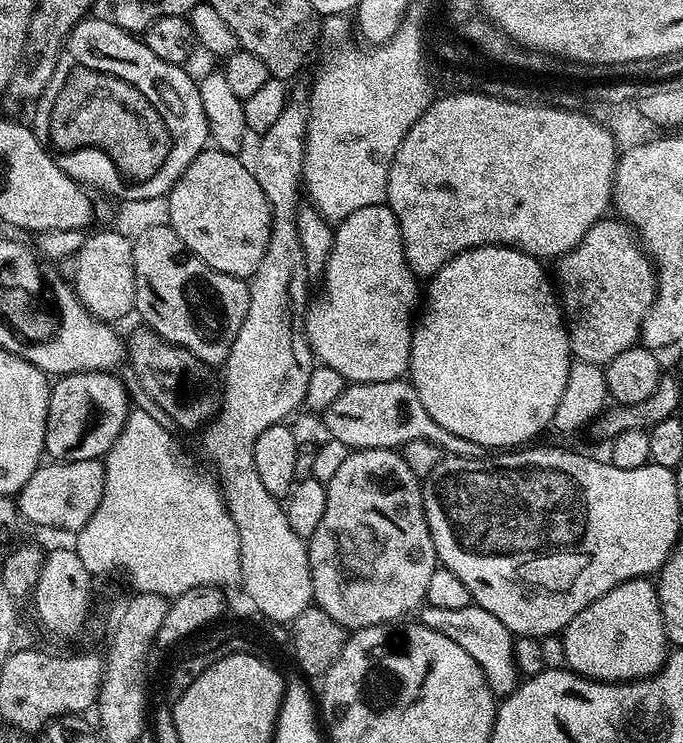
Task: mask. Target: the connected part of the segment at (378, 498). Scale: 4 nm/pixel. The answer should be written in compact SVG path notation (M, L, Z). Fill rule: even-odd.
M357 448L349 451L346 459L338 466L334 478L326 482L326 514L322 514L322 522L318 522L318 530L314 530L314 534L307 537L306 543L315 607L326 610L326 614L330 614L330 618L334 618L334 622L338 622L345 630L392 624L403 621L407 617L404 616L407 612L415 613L425 603L426 585L430 583L430 574L434 574L434 570L438 567L434 538L430 538L430 526L426 522L424 513L424 490L421 477L416 475L416 471L404 457L403 451L395 448Z

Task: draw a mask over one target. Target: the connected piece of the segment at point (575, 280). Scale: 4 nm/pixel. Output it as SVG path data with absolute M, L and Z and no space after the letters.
M601 218L586 238L555 261L554 284L564 309L572 355L606 366L639 341L640 327L656 301L656 270L631 228L619 218Z

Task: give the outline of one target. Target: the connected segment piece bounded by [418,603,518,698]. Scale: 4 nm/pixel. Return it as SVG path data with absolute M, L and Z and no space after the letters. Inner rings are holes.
M471 603L462 606L462 610L446 610L439 606L424 606L418 612L419 623L425 624L430 630L438 630L438 634L446 634L446 638L451 638L478 662L478 666L484 671L484 676L492 687L492 693L497 698L503 698L511 694L518 683L518 673L514 662L514 639L512 631L490 610L482 610L477 604Z

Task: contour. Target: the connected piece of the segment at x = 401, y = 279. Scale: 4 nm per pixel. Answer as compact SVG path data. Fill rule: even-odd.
M387 203L363 206L339 221L334 231L336 237L332 243L332 253L322 269L324 293L309 306L308 317L304 320L308 344L317 356L315 359L338 370L346 382L365 384L401 379L408 372L412 329L422 288L416 285L419 284L418 278L406 260L398 218Z

